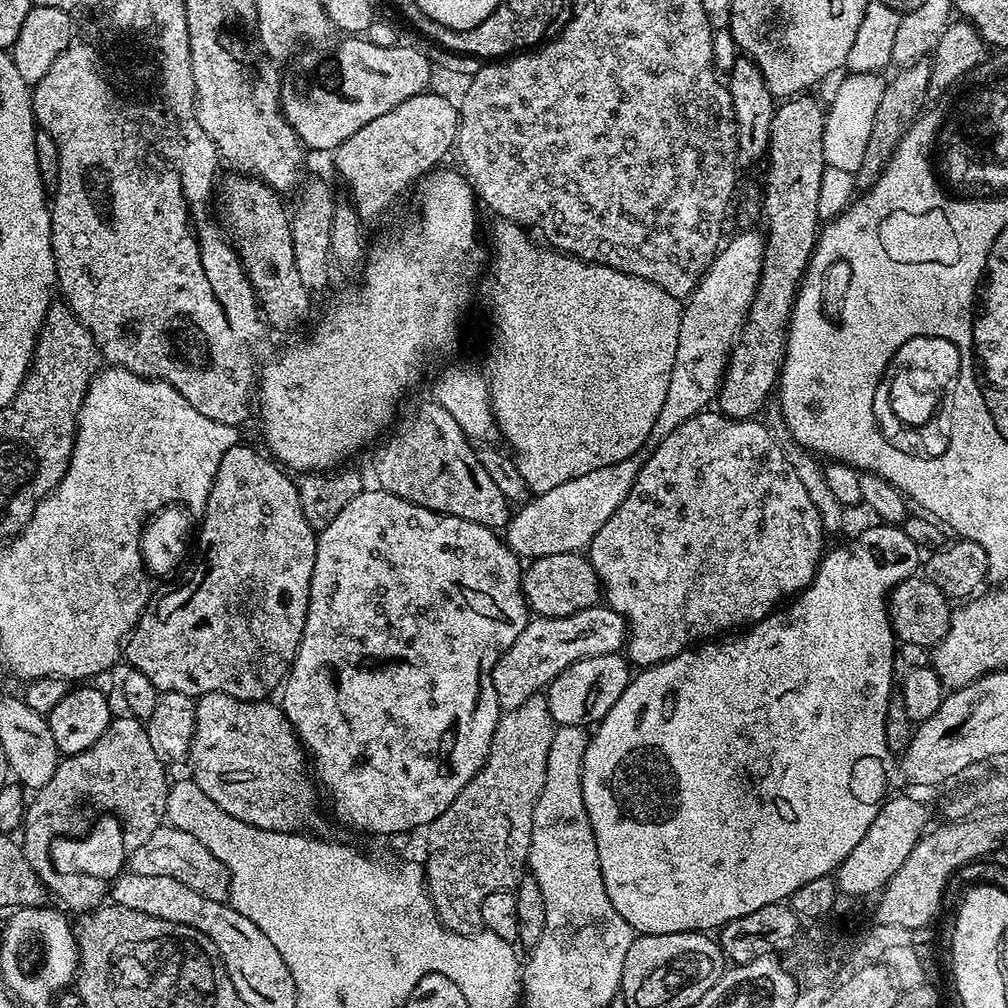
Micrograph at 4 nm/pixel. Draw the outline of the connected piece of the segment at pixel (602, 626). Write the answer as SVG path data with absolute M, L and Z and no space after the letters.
M597 606L578 610L569 616L536 616L514 638L514 642L500 655L492 671L494 690L504 712L522 706L531 696L537 695L562 670L586 658L620 652L628 643L628 622L613 608Z

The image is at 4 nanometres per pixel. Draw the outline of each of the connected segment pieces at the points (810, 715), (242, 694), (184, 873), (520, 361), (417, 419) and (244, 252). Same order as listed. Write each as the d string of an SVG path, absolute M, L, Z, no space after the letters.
M879 522L873 525L858 533L849 544L833 552L832 549L825 551L816 567L816 579L784 606L789 608L773 611L739 634L729 635L719 642L685 648L674 658L637 671L629 679L626 690L622 690L622 698L618 698L604 719L595 725L584 755L583 798L598 846L606 894L610 902L614 902L614 910L626 918L633 933L649 936L712 930L708 928L719 930L734 918L762 910L762 906L787 901L798 886L835 873L846 854L850 854L850 850L862 842L866 830L870 830L870 822L874 822L886 799L884 767L894 760L893 753L884 747L886 710L888 700L894 695L892 667L896 664L898 648L888 617L888 595L896 584L917 575L922 564L921 549L907 537L903 527Z
M244 442L235 444L233 448L226 450L226 454L222 454L222 462L218 466L218 474L212 483L212 489L208 495L208 505L202 514L202 527L198 532L199 543L207 546L210 550L210 562L214 564L213 572L210 572L207 580L204 580L204 588L200 588L200 592L196 592L196 596L192 596L192 604L188 604L188 608L184 608L184 612L180 612L180 616L176 616L176 620L180 620L180 628L168 628L168 640L164 640L164 632L160 632L160 640L152 640L152 636L148 636L148 640L144 640L144 632L140 632L140 636L129 635L126 641L126 660L128 656L130 662L128 664L150 678L161 693L176 691L199 698L211 692L221 692L239 700L264 700L271 697L268 695L275 688L277 691L283 685L293 662L296 661L296 652L300 649L300 639L308 617L308 595L310 594L310 578L314 574L318 532L317 529L310 526L310 522L306 522L306 514L302 514L302 502L297 481L263 451L261 451L262 453L255 452L254 449L247 448L246 444Z
M161 826L154 830L154 834L150 834L150 838L142 846L131 849L126 864L134 874L174 878L190 886L190 890L198 890L198 894L206 898L224 902L230 896L232 876L228 873L228 867L218 858L214 858L214 854L210 854L210 850L202 846L202 842L194 838L194 834L186 834L186 830Z
M500 222L500 225L498 225L498 226L497 226L497 228L496 228L496 261L494 261L494 262L493 262L493 264L492 264L492 276L490 276L490 283L491 283L491 284L493 284L493 286L495 286L495 288L496 288L496 316L497 316L497 318L498 318L498 320L497 320L497 321L496 321L496 323L495 323L495 334L496 334L496 335L497 335L497 336L498 336L498 351L496 351L496 365L495 365L495 366L494 366L494 375L496 375L496 396L495 396L495 398L493 398L493 399L492 399L492 401L491 401L491 404L492 404L492 413L493 413L493 415L495 415L495 416L496 416L496 421L497 421L497 423L498 423L498 424L499 424L499 425L500 425L500 435L501 435L501 437L503 437L503 439L504 439L504 440L505 440L505 441L506 441L506 442L507 442L507 439L508 439L508 444L509 444L509 446L510 446L510 447L512 447L512 448L513 448L513 450L514 450L514 451L516 451L516 456L517 456L517 460L516 460L516 468L517 468L517 470L518 470L518 471L520 471L520 476L521 476L521 478L522 478L522 479L524 479L524 484L525 484L525 486L526 486L526 487L528 487L528 488L529 488L529 490L530 490L530 491L529 491L529 493L532 493L532 494L539 494L539 493L542 493L542 492L545 492L545 491L546 491L546 490L554 490L554 486L562 486L562 482L570 482L570 478L582 478L582 474L590 474L590 470L602 470L602 466L614 466L614 462L622 462L622 461L623 461L623 460L625 460L625 459L626 459L626 458L630 458L630 457L631 457L631 456L635 456L635 455L637 455L637 453L639 453L639 452L640 452L640 451L641 451L641 450L640 450L640 449L639 449L639 448L640 448L640 447L642 447L642 446L643 446L643 447L645 447L645 445L647 445L647 444L648 444L648 435L649 435L649 434L650 434L650 430L651 430L651 429L652 429L652 427L653 427L653 426L654 426L654 421L655 421L655 420L656 420L656 419L657 419L657 418L658 418L658 414L662 414L662 402L666 402L666 390L670 390L670 374L671 374L671 373L672 373L672 367L673 367L673 366L674 366L674 354L675 354L675 353L676 353L676 351L677 351L677 350L678 350L678 330L679 330L679 329L680 329L680 313L681 313L681 311L682 311L682 304L681 304L681 301L679 301L679 300L676 300L676 299L674 299L674 298L673 298L673 297L672 297L672 296L671 296L671 295L670 295L670 294L666 294L666 290L662 290L662 286L658 286L658 285L657 285L657 284L655 284L655 283L654 283L654 282L650 282L650 281L649 281L649 280L643 280L643 279L642 279L642 278L638 278L638 277L637 277L637 276L631 276L631 275L630 275L630 274L626 274L626 273L625 273L625 272L619 272L619 271L618 271L618 270L614 270L614 269L613 269L613 268L611 268L611 267L610 267L610 266L606 266L606 265L605 265L605 264L594 264L594 263L592 263L592 261L591 261L591 260L580 260L580 259L578 259L578 257L576 257L576 256L568 256L568 255L567 255L567 254L566 254L566 253L565 253L565 252L557 252L557 251L555 251L555 250L553 250L553 249L552 249L552 248L551 248L551 247L548 247L548 246L540 246L540 247L544 247L544 248L535 248L535 246L534 246L534 245L532 245L532 240L531 240L531 239L532 239L532 240L533 240L533 237L532 237L532 236L531 236L531 235L529 235L529 233L528 233L528 232L527 232L527 231L525 231L525 229L524 229L524 228L523 228L523 227L521 227L521 225L519 225L519 224L517 224L517 223L515 223L515 222Z
M440 404L422 405L405 422L404 432L391 436L375 445L376 453L372 456L375 483L385 492L406 498L406 502L426 506L426 510L441 512L443 516L478 522L478 526L493 530L507 529L513 505L508 505L503 490L496 485L487 466L476 457L477 449Z
M232 175L225 178L224 189L218 192L218 200L219 196L221 200L218 223L231 237L230 243L240 257L252 289L256 291L256 299L267 323L282 332L292 332L301 327L296 322L300 321L300 316L310 316L313 297L308 288L302 286L302 277L294 262L289 209L284 209L281 193L255 176Z

